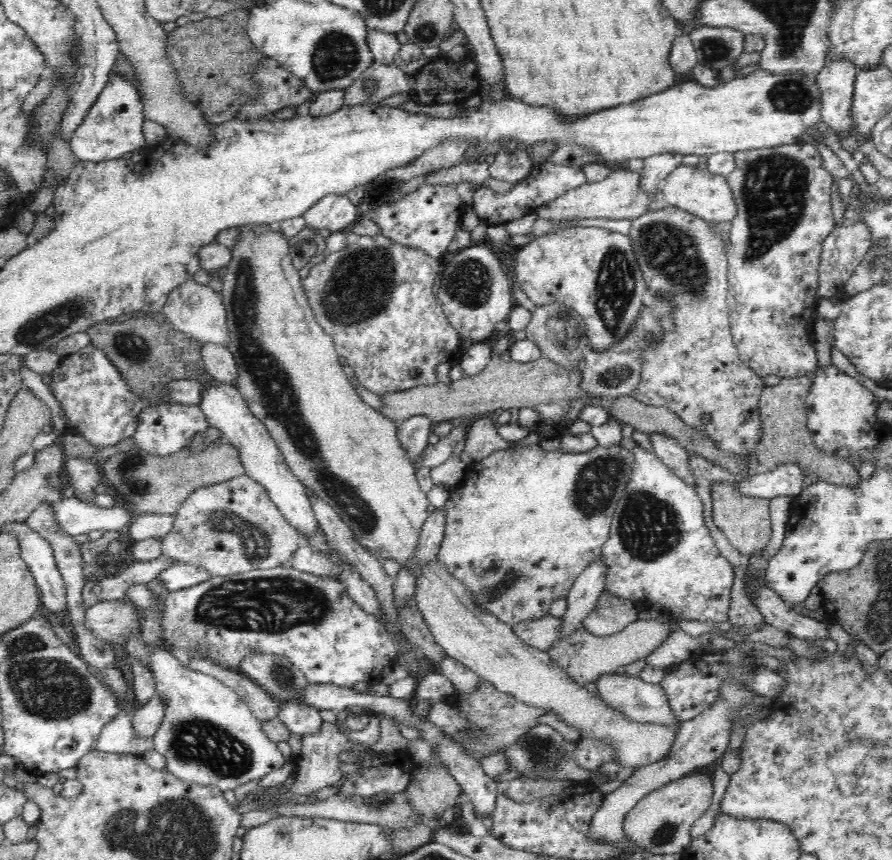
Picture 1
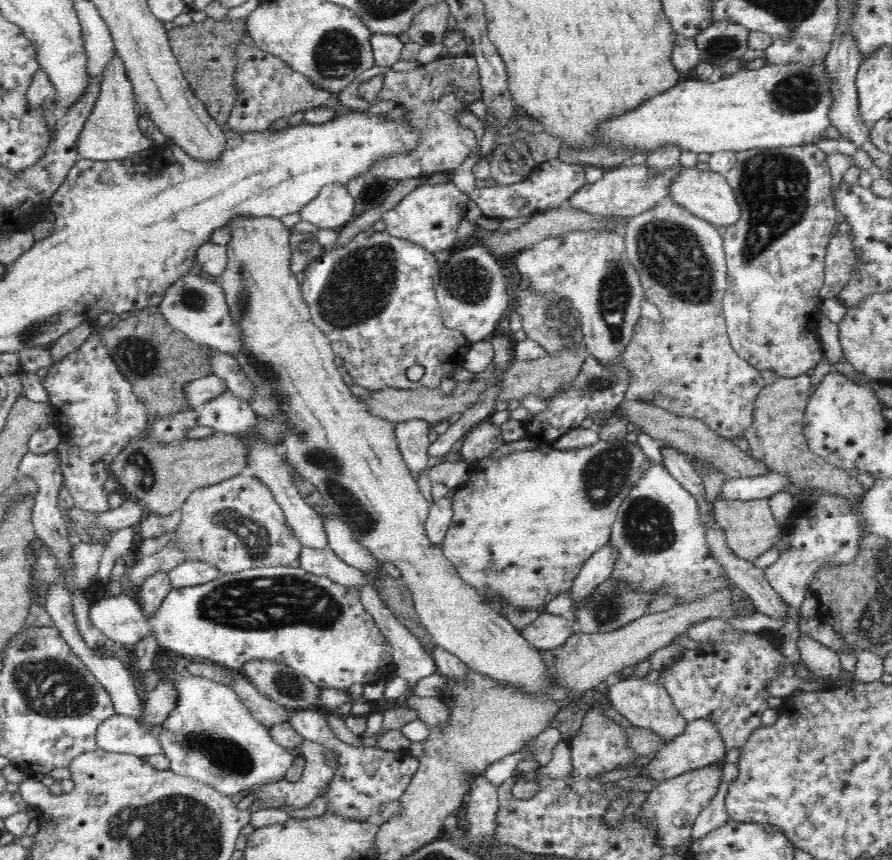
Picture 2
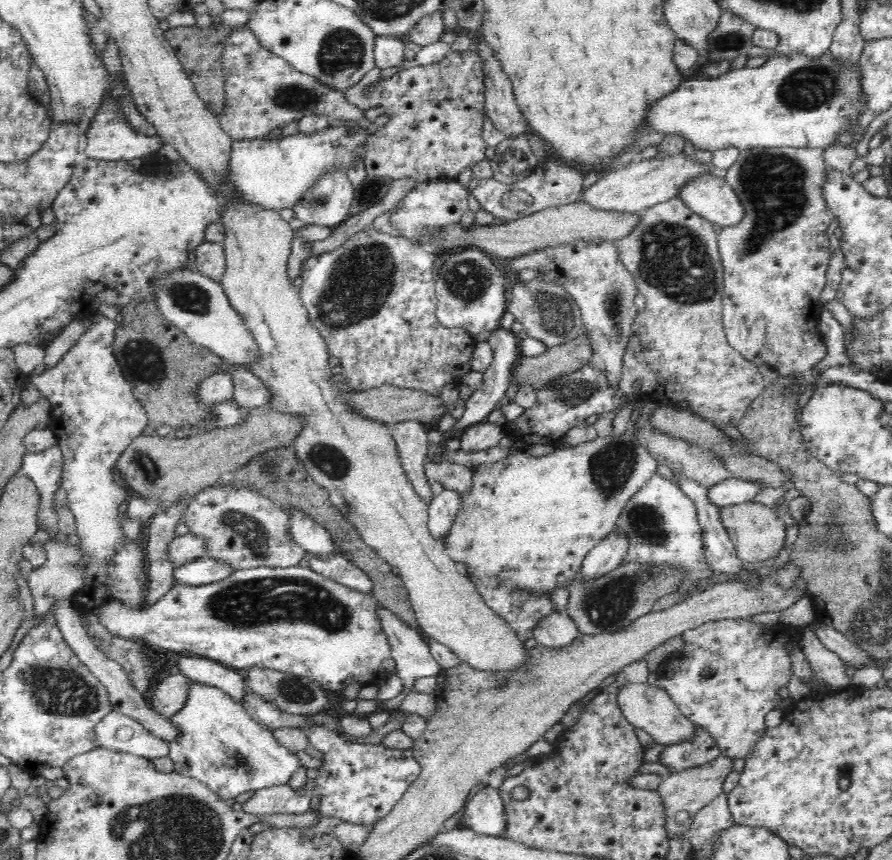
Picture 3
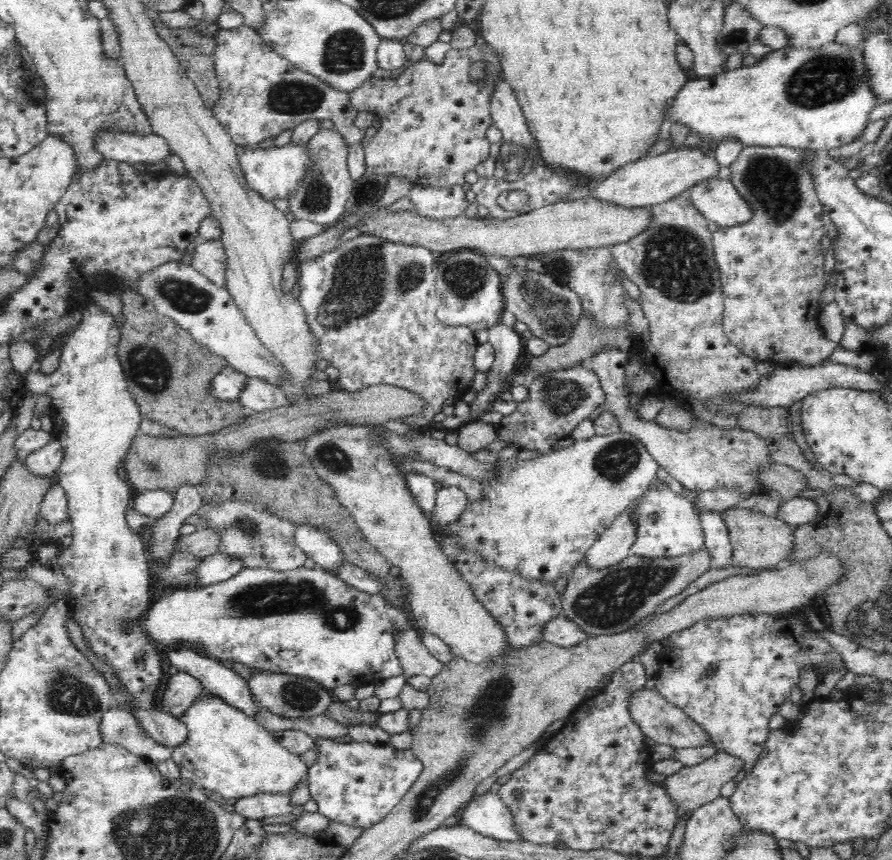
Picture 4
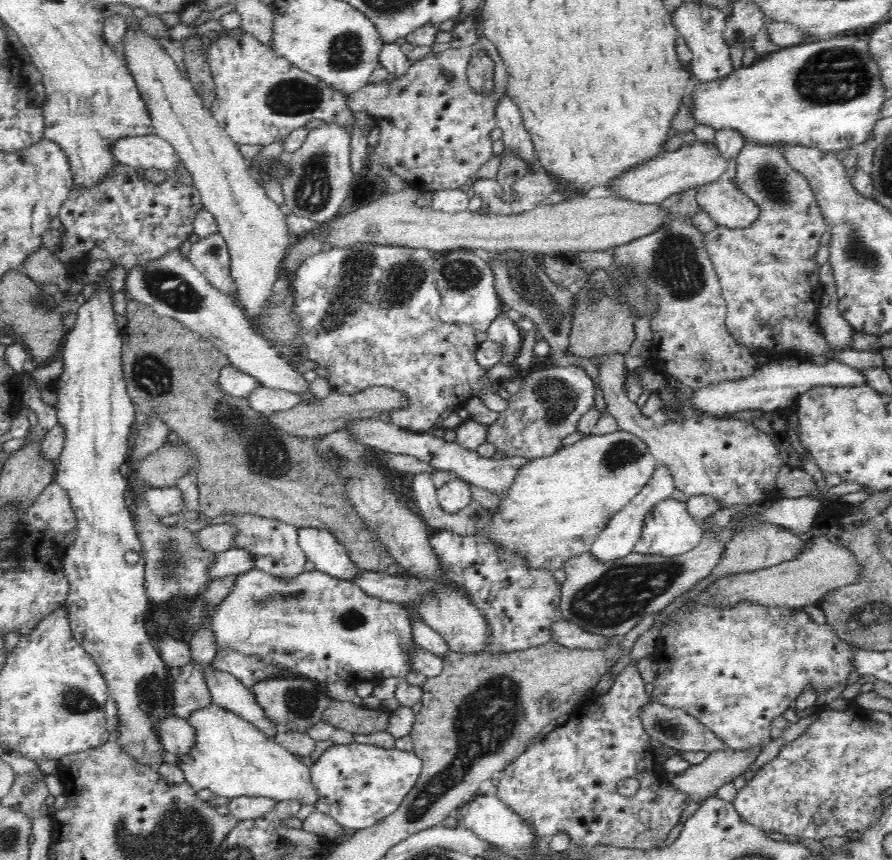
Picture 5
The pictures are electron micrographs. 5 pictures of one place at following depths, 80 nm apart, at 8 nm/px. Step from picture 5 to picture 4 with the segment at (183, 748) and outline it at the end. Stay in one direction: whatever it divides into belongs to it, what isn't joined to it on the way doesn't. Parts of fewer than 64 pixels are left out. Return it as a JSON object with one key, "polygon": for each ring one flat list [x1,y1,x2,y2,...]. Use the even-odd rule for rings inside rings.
{"polygon":[[161,710,137,711,136,717,150,737,168,748,179,749,188,740,187,725,169,713]]}

